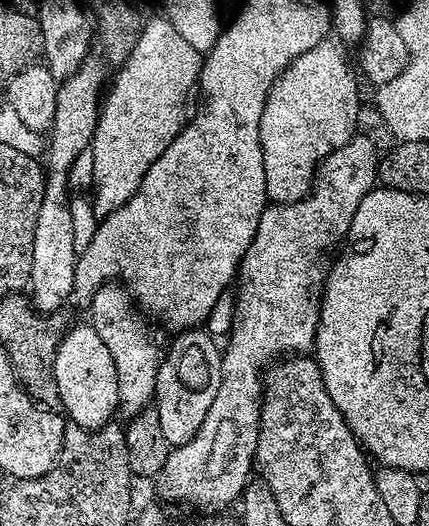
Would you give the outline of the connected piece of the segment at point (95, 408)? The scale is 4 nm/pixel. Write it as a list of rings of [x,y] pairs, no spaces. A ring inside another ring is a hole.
[[[89,324],[75,327],[62,337],[54,362],[55,386],[59,402],[64,406],[68,419],[83,429],[99,429],[108,425],[118,411],[117,368],[109,348],[101,341],[95,329]]]

